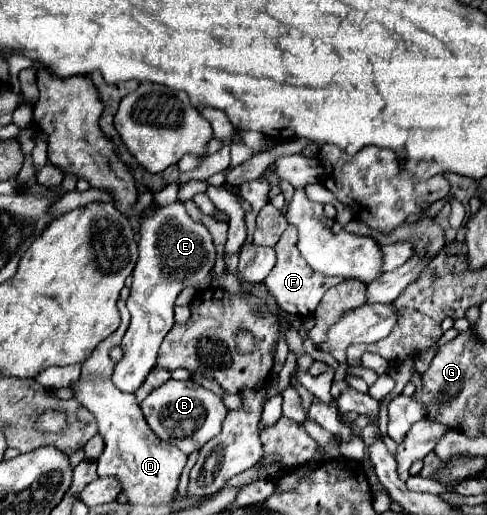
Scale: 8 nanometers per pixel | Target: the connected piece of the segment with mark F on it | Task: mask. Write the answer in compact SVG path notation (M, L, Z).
M289 225L285 229L285 233L281 235L279 243L275 245L275 253L277 253L277 263L275 263L273 271L267 275L265 285L269 287L271 295L277 299L277 305L291 315L303 315L303 317L313 315L315 307L319 305L325 291L335 287L337 283L345 281L345 277L327 277L327 275L321 275L321 273L315 273L307 265L307 261L297 251L297 229L293 225Z

